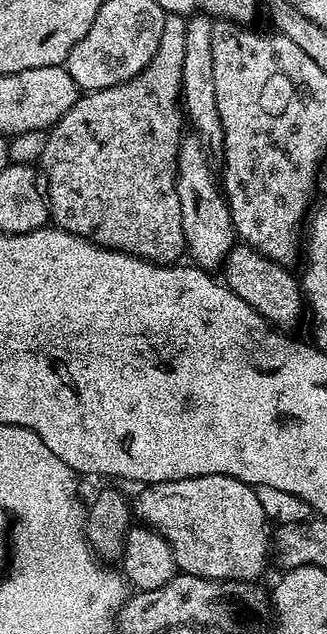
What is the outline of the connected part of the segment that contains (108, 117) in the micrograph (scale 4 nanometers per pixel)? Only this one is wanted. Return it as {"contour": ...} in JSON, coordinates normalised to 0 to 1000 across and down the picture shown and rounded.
{"contour":[[[526,32],[514,44],[495,41],[495,60],[483,60],[483,79],[471,91],[410,123],[373,129],[361,136],[315,139],[297,145],[257,145],[190,180],[174,196],[144,203],[138,235],[119,249],[116,259],[128,267],[128,290],[141,298],[147,338],[156,352],[174,360],[202,363],[229,372],[263,372],[287,385],[309,385],[318,391],[343,391],[352,397],[391,397],[401,404],[431,404],[437,410],[468,410],[477,416],[535,416],[566,402],[563,364],[557,363],[557,325],[538,298],[538,257],[550,222],[569,213],[569,183],[557,175],[554,139],[560,136],[557,114],[566,90],[569,39],[550,44],[550,32]]]}

